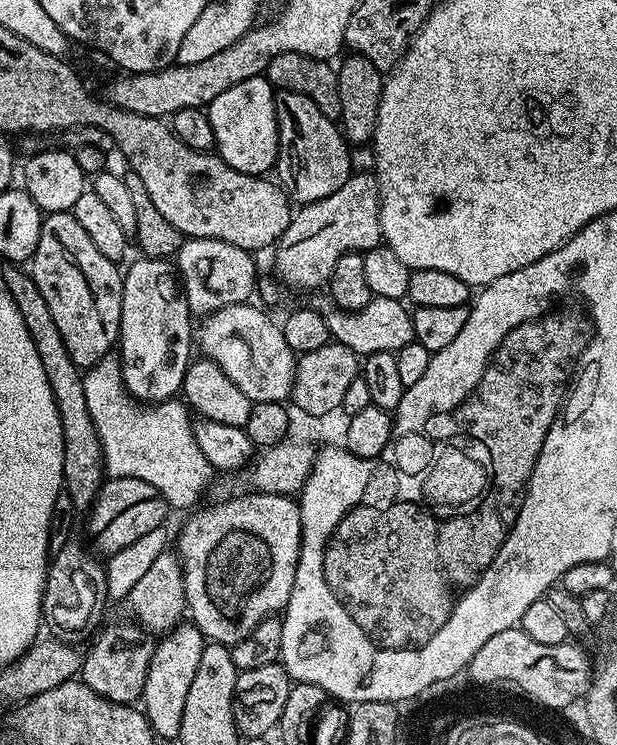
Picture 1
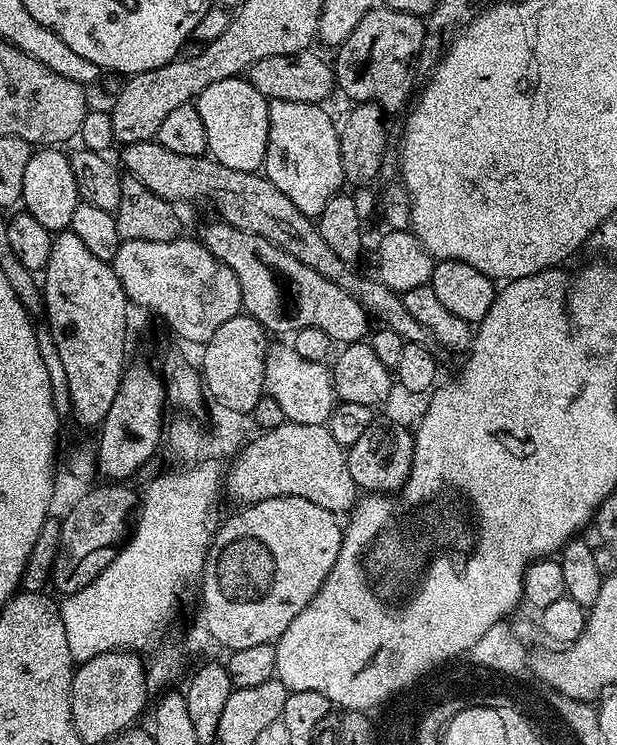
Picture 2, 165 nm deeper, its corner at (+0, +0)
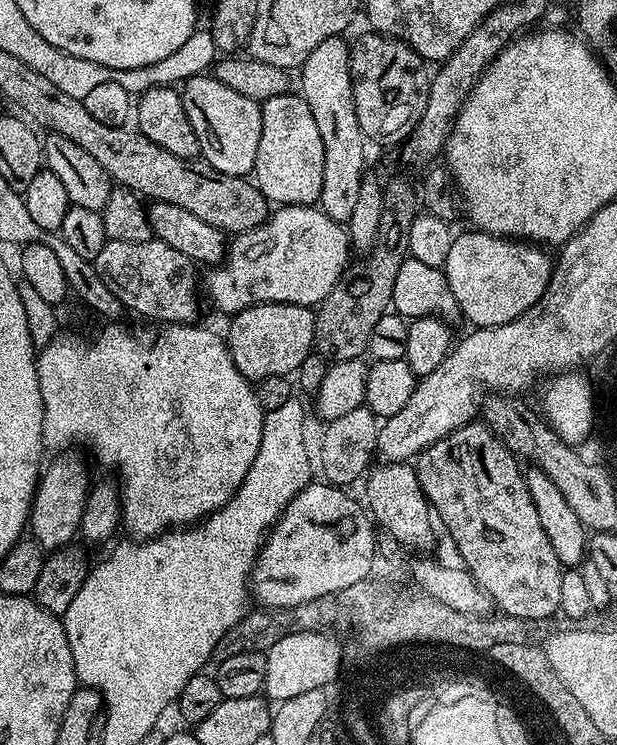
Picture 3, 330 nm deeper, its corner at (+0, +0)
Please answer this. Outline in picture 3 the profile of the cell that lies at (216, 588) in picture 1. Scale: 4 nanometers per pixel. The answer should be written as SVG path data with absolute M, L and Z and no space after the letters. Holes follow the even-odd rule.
M310 482L286 506L279 520L272 525L256 558L256 567L250 577L254 596L261 600L265 609L288 608L324 594L334 594L346 584L360 580L368 570L372 554L372 539L378 536L377 529L366 511L352 496L347 496L343 487L327 482Z

